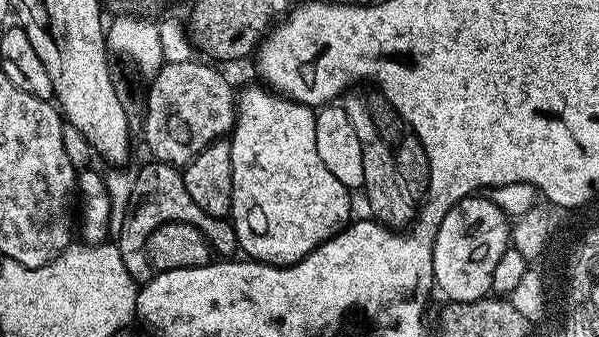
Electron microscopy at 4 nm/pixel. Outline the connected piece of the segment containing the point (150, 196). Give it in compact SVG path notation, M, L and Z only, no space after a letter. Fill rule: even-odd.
M147 160L143 167L135 170L136 183L133 184L132 196L129 198L128 211L125 212L124 223L117 235L117 245L121 252L121 261L129 276L133 276L136 284L142 284L149 277L147 264L147 237L161 224L181 222L191 224L205 234L212 251L220 257L230 257L238 251L235 227L228 219L217 218L197 208L185 188L183 171L178 166L170 166L167 162Z

